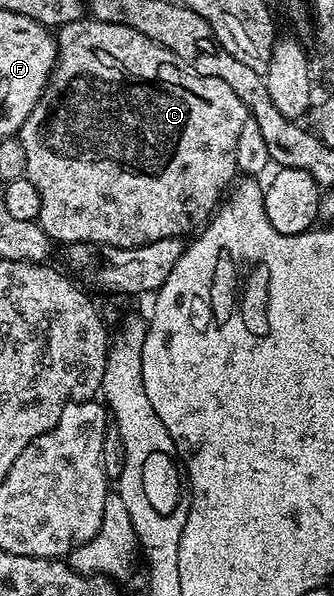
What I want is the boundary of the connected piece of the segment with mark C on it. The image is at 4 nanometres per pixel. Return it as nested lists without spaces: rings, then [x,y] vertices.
[[[85,17],[64,24],[55,32],[54,38],[56,66],[52,78],[40,104],[32,110],[30,117],[21,125],[18,132],[22,149],[26,149],[28,170],[26,177],[32,182],[34,189],[38,189],[38,197],[42,197],[38,222],[48,238],[60,245],[101,243],[111,247],[141,247],[163,239],[188,237],[197,229],[203,228],[219,208],[238,175],[236,170],[238,133],[250,117],[248,107],[242,105],[238,93],[234,93],[234,89],[230,89],[230,85],[226,85],[226,81],[218,77],[196,74],[195,71],[185,67],[173,51],[150,41],[150,37],[138,33],[138,29],[130,29],[130,25],[114,25]]]

